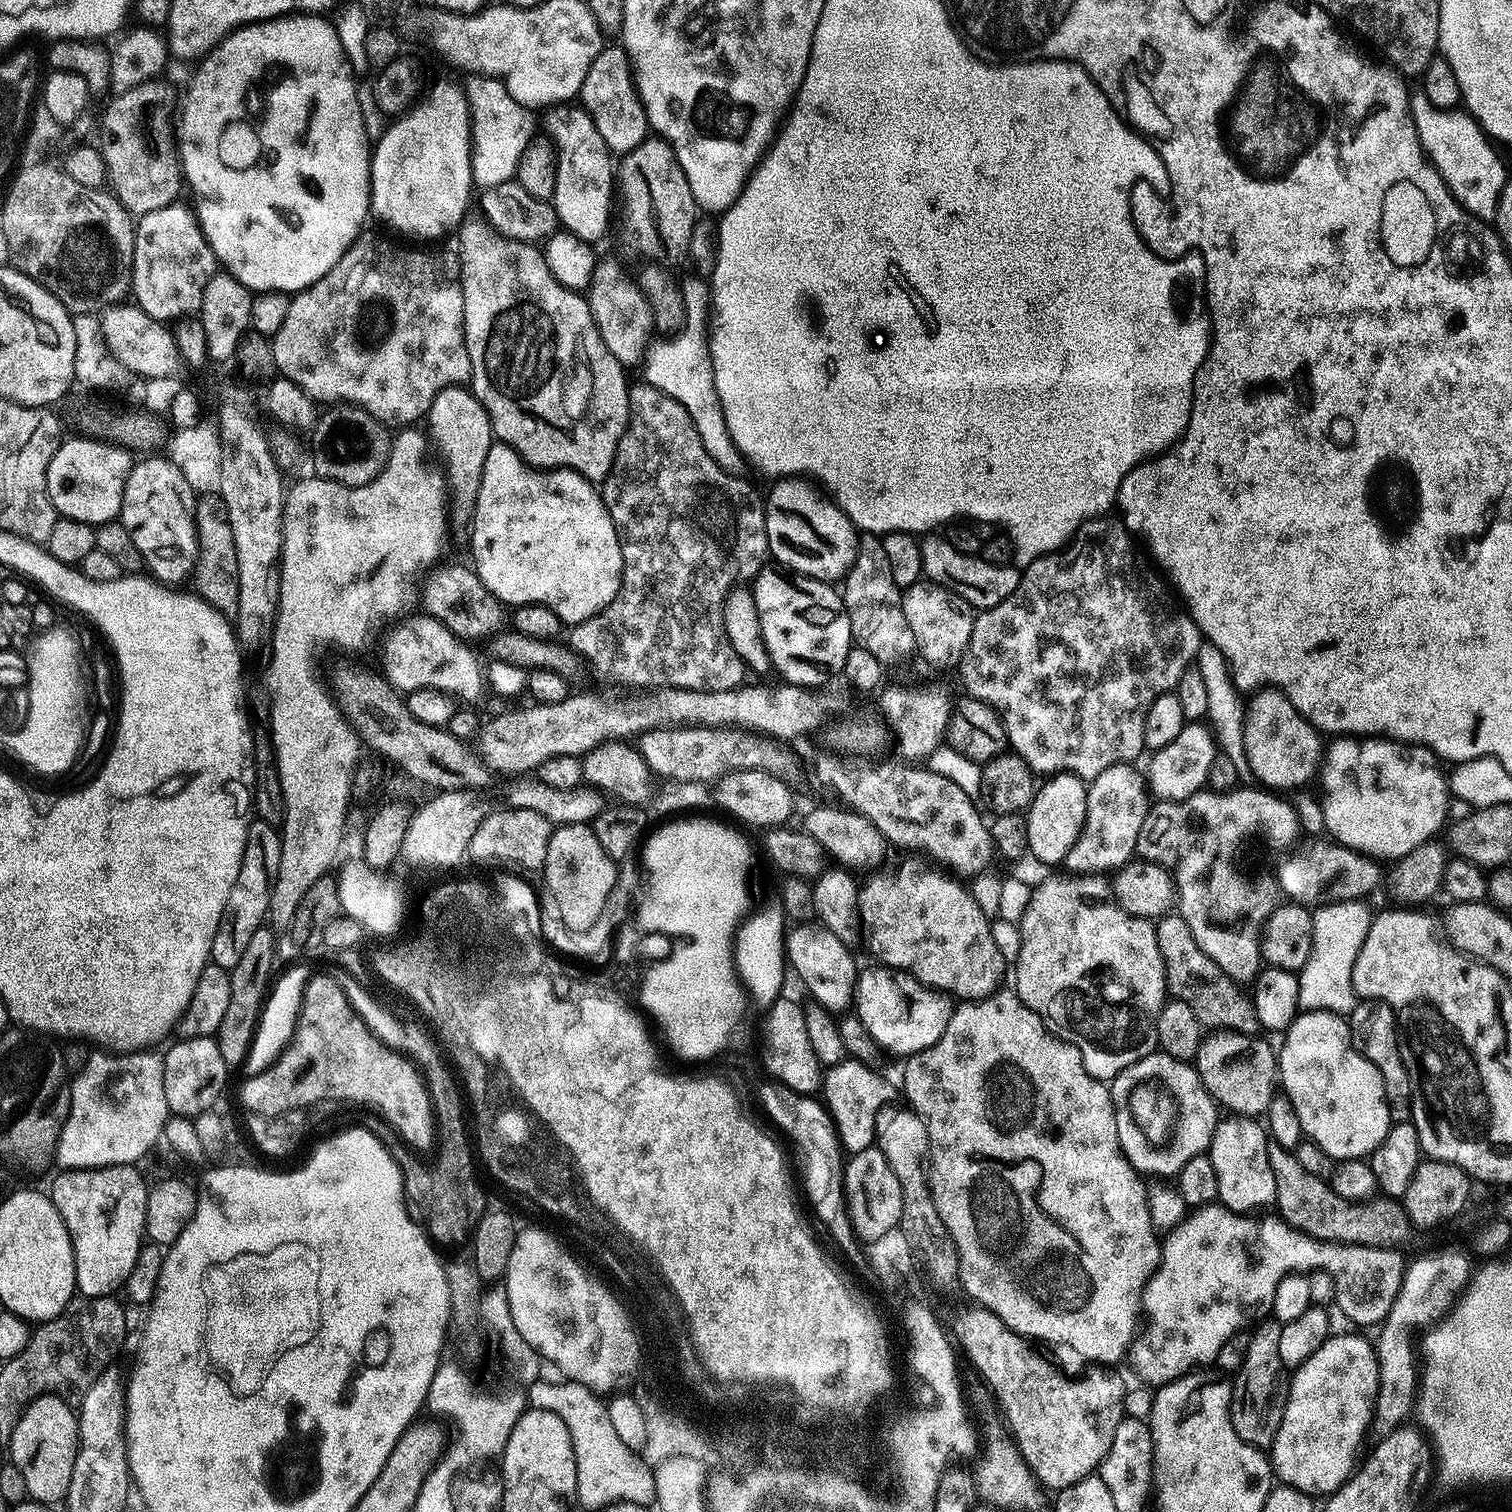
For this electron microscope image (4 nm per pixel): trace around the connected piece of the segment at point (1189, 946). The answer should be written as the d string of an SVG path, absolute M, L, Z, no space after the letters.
M1169 914L1155 921L1158 950L1164 963L1166 988L1175 999L1186 1002L1190 1010L1208 1030L1228 1029L1252 1034L1257 1031L1256 1011L1249 993L1227 974L1204 952L1194 938L1183 915Z

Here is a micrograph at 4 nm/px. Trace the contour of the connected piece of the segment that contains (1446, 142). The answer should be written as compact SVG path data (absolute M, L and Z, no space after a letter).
M1476 128L1473 132L1427 132L1420 138L1424 155L1432 161L1446 186L1452 191L1452 197L1469 212L1485 222L1491 221L1496 215L1496 203L1500 191L1504 188L1506 173L1504 164L1498 153L1492 149L1484 132Z

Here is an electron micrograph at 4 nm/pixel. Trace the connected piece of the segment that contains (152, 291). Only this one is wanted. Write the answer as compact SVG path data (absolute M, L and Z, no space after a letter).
M177 202L139 217L135 226L131 295L136 307L150 314L150 318L165 322L199 313L206 282L217 275L218 261L206 242L195 211L184 202Z

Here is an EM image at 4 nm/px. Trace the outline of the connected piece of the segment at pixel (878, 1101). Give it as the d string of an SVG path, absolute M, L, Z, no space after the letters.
M845 1058L825 1071L822 1100L831 1113L845 1153L861 1152L873 1147L876 1138L876 1115L880 1108L885 1107L887 1100L884 1099L888 1096L888 1084L876 1077L876 1070L860 1060Z

